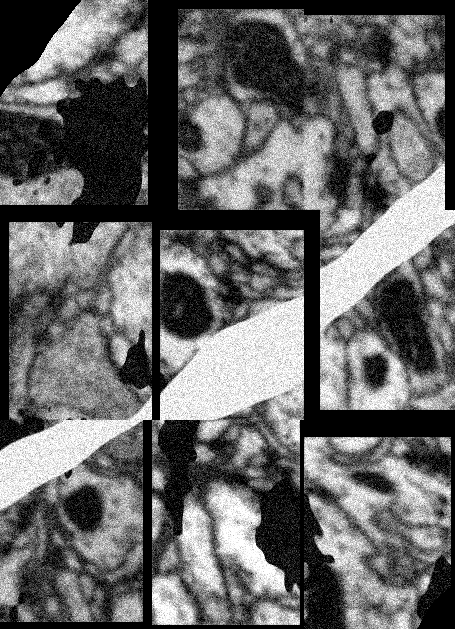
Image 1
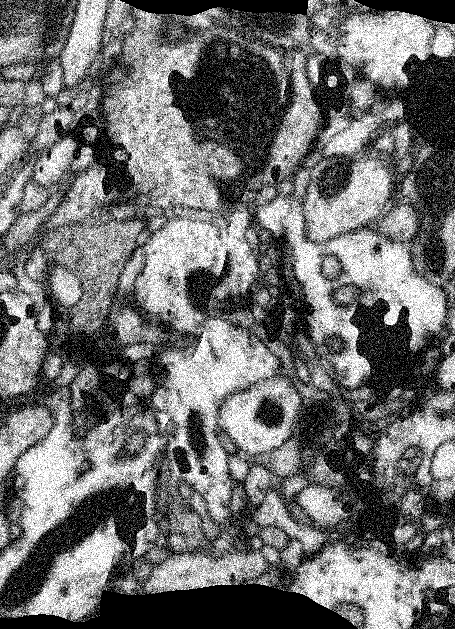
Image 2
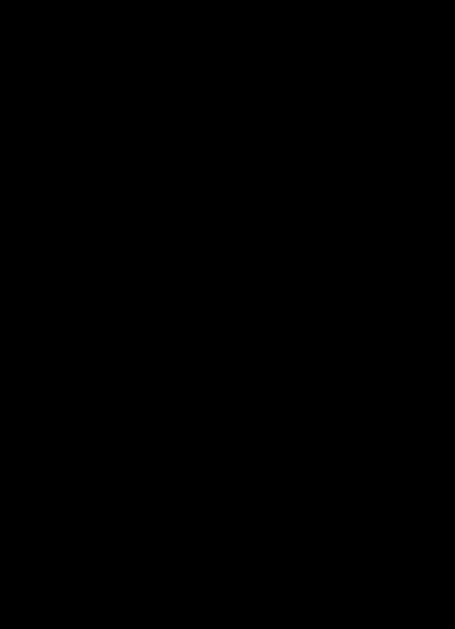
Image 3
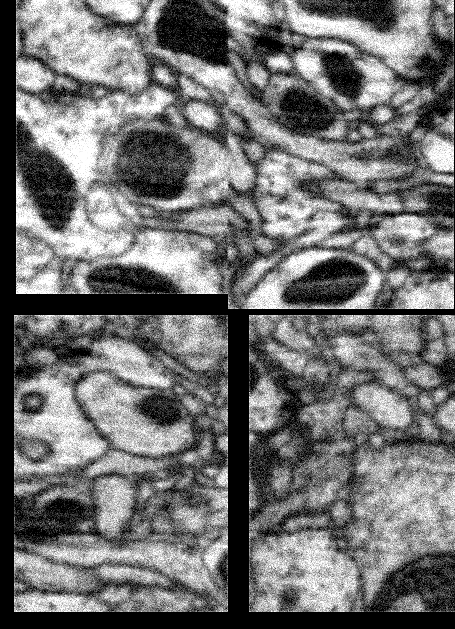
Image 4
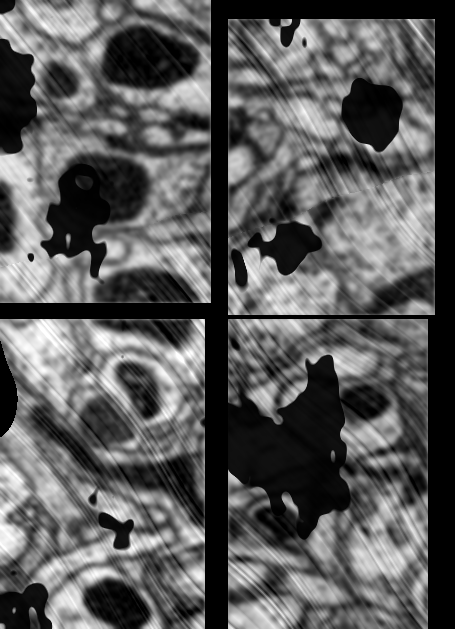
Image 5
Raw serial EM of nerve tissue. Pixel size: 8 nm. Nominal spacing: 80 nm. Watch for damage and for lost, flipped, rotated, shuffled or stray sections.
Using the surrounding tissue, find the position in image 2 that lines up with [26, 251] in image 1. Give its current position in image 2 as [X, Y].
[146, 139]

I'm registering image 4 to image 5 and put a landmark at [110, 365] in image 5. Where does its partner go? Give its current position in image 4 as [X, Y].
[311, 52]

